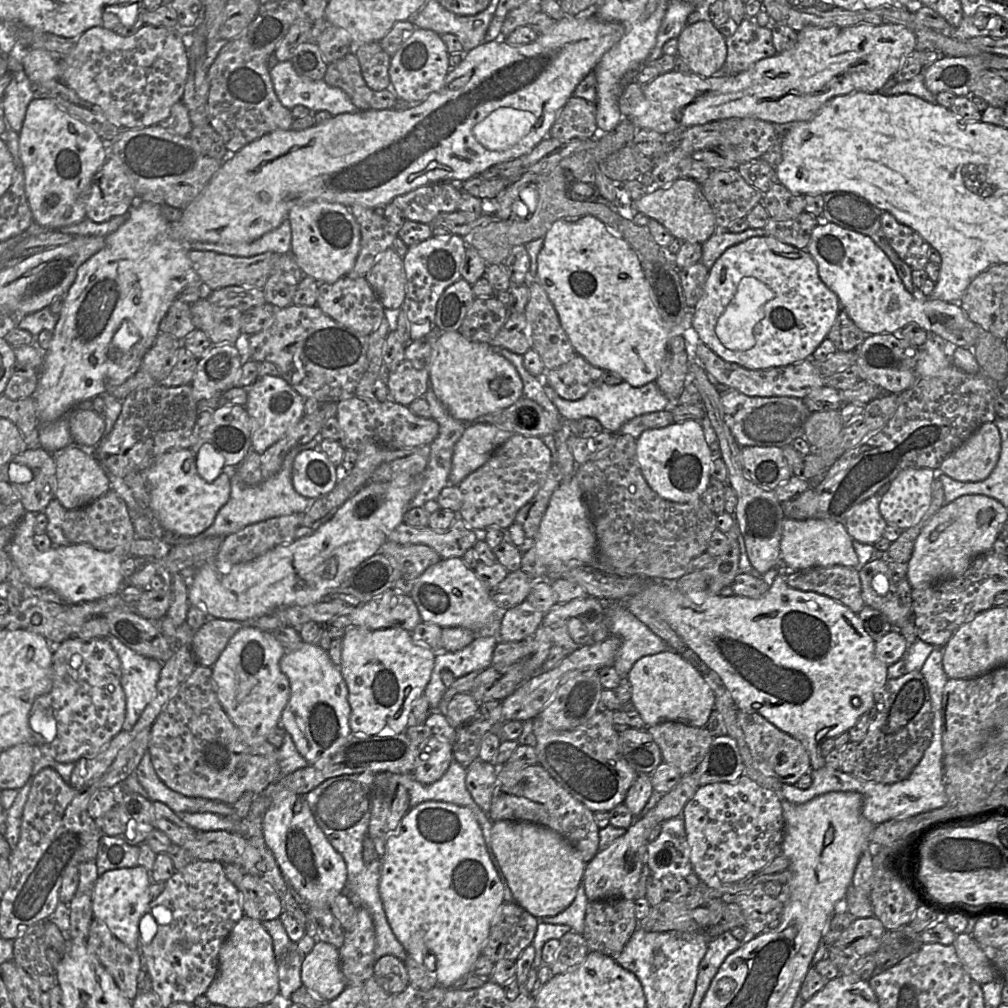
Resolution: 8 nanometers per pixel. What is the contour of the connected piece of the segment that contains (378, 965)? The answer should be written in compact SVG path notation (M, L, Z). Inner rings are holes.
M390 954L375 961L373 977L390 995L402 992L410 983L404 962Z

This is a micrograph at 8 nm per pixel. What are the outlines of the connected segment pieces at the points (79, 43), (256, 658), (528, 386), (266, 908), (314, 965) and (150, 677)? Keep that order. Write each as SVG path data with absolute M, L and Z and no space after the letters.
M145 24L133 35L120 36L112 30L96 26L75 40L71 52L61 59L61 78L81 99L101 108L106 117L123 129L140 129L164 123L171 107L181 100L188 77L188 53L184 31L178 28Z
M243 627L230 639L211 668L223 710L250 745L265 742L271 730L279 726L290 692L288 679L280 669L280 660L285 653L270 632Z
M493 347L493 350L508 361L510 361L518 371L523 382L523 397L537 402L551 415L559 415L559 411L552 403L545 392L545 387L538 377L533 376L525 367L523 355L513 353L502 347Z
M245 873L237 889L244 915L260 922L279 918L283 911L281 900L258 877Z
M317 940L301 965L302 985L331 1001L347 986L341 971L339 951L332 944Z
M109 635L105 639L111 644L121 662L121 686L126 697L126 715L122 730L129 731L154 698L163 664L136 653L115 636Z

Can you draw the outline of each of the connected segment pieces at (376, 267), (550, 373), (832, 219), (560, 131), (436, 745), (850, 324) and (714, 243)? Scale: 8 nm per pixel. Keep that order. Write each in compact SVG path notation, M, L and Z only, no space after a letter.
M390 247L374 261L366 280L387 310L399 310L406 292L403 259Z
M576 354L570 361L558 368L546 370L547 386L553 388L557 394L567 400L578 400L591 389L603 383L603 370L591 365L580 354Z
M836 191L823 195L823 198L824 206L821 216L829 223L834 223L842 228L869 236L875 242L875 244L887 255L891 263L894 265L905 289L911 294L918 294L918 289L916 289L912 283L912 269L898 257L887 241L886 236L882 230L881 215L882 212L885 211L880 210L866 199L853 193Z
M571 96L550 128L550 137L559 141L593 138L597 129L595 104Z
M432 735L419 747L413 777L422 784L432 784L446 773L452 759L452 744L444 737Z
M841 308L827 338L833 342L838 351L854 351L869 335L873 334L866 334L858 328L846 311Z
M716 227L712 236L702 244L701 263L709 270L717 259L731 246L737 245L754 236L765 236L762 228L749 228L740 233L730 233Z

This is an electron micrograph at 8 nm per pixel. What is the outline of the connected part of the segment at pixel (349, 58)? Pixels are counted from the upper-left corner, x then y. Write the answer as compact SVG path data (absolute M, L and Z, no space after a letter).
M352 52L328 63L323 81L343 90L359 111L393 109L397 96L392 89L370 89L365 83L359 61Z

